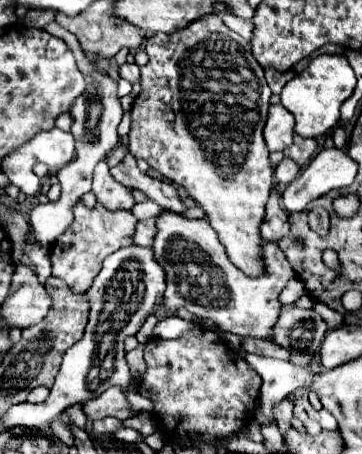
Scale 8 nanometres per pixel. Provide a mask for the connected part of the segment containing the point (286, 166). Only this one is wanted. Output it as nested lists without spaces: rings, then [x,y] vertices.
[[[283,157],[281,163],[275,167],[275,181],[279,185],[289,185],[299,175],[299,171],[301,171],[301,167],[293,159]]]

